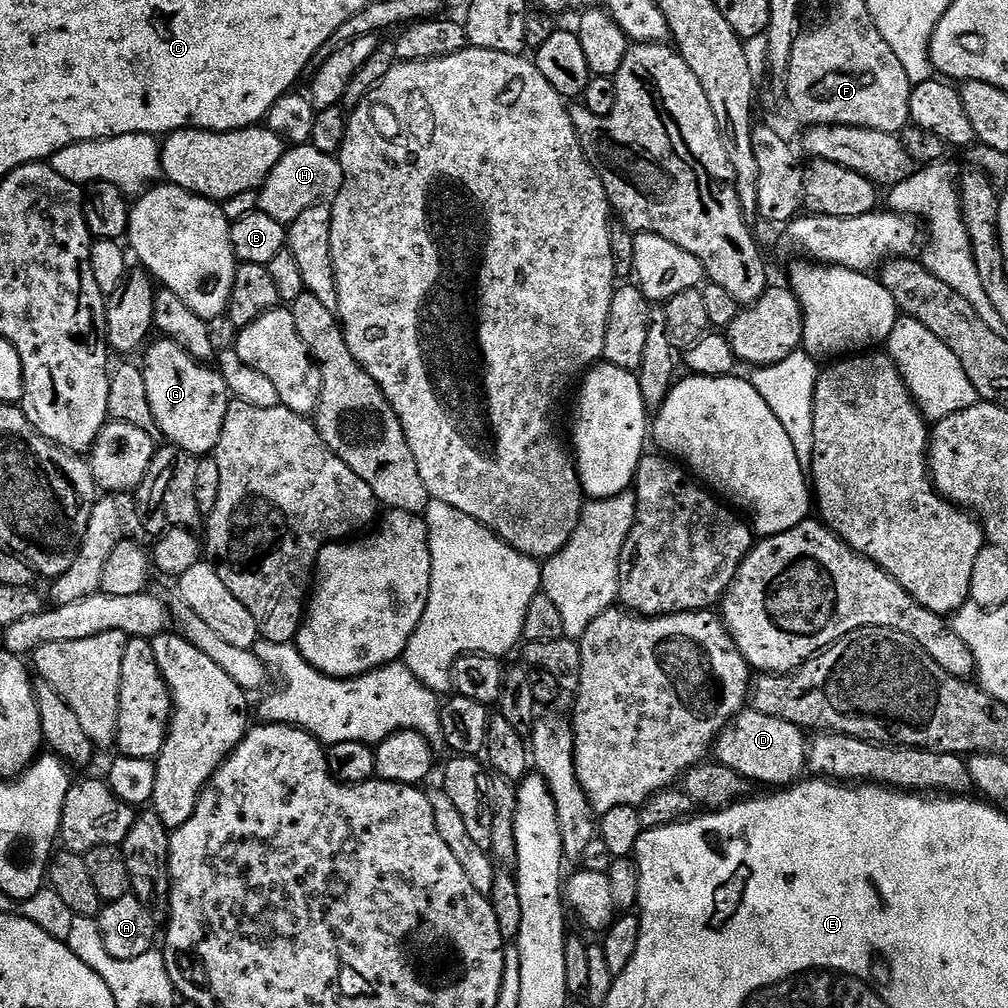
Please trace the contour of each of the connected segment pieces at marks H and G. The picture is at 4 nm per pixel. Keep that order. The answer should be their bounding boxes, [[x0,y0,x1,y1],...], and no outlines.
[[258,142,344,225],[142,338,230,458]]

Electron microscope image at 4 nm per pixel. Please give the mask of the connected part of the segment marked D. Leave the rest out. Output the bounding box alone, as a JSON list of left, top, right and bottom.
[714,710,808,786]

